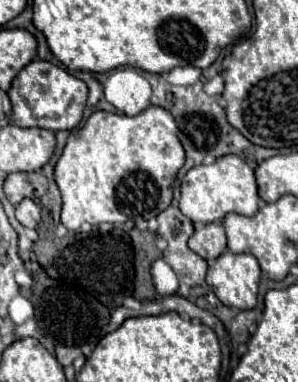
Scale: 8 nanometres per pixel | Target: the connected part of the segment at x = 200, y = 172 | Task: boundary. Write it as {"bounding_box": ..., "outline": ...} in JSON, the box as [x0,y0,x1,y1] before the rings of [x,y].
{"bounding_box":[179,154,259,224],"outline":[[[233,154],[221,156],[213,164],[193,166],[181,180],[179,208],[187,218],[191,218],[193,222],[203,222],[203,224],[221,222],[225,214],[229,212],[253,216],[259,208],[259,196],[257,196],[257,184],[255,184],[253,170],[249,168],[245,160]]]}

